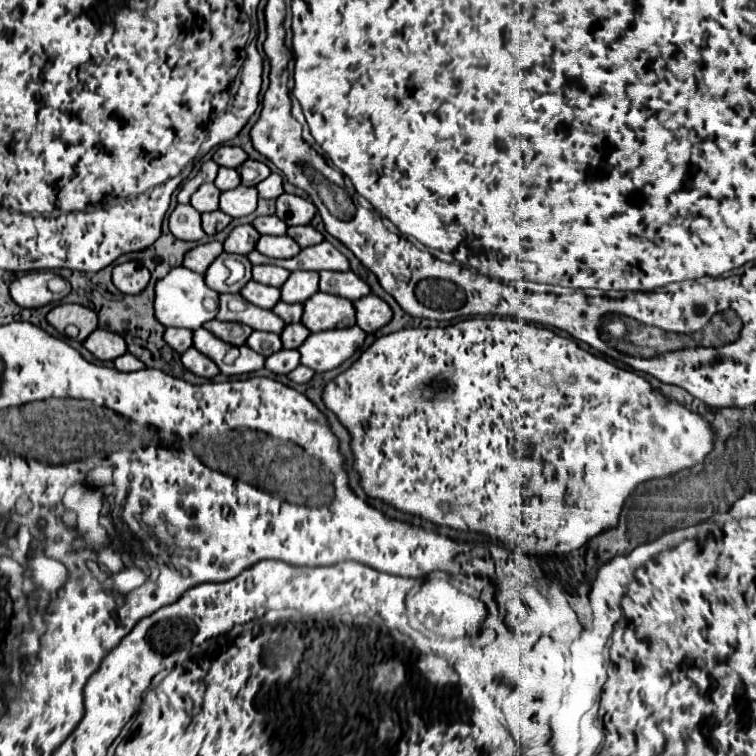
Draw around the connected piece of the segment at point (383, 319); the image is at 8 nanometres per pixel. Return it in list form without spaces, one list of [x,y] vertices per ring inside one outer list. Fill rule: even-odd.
[[[370,294],[366,298],[356,300],[354,306],[356,306],[356,324],[362,330],[366,330],[367,334],[380,330],[394,316],[392,308],[380,296],[376,296],[376,294]]]

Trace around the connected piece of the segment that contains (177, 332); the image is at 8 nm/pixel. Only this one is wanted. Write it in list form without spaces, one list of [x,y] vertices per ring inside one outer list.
[[[166,328],[164,340],[176,350],[176,352],[186,352],[192,346],[192,330],[188,328]]]

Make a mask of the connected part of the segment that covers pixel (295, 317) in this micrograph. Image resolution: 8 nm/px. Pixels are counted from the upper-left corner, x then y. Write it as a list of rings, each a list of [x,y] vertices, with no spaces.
[[[278,302],[274,308],[272,308],[286,324],[292,324],[292,322],[300,322],[302,318],[302,312],[304,312],[304,306],[302,304],[288,304],[288,302]]]

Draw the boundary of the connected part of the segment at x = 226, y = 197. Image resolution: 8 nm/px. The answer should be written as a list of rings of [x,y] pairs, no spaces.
[[[238,186],[234,190],[226,190],[220,194],[220,210],[232,218],[252,214],[256,210],[256,202],[258,202],[258,192],[256,188],[248,186]]]

